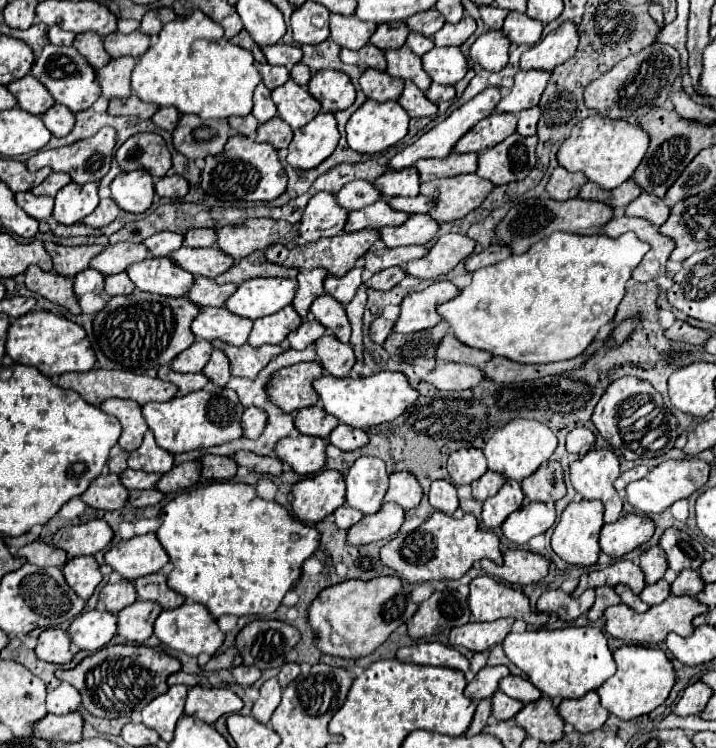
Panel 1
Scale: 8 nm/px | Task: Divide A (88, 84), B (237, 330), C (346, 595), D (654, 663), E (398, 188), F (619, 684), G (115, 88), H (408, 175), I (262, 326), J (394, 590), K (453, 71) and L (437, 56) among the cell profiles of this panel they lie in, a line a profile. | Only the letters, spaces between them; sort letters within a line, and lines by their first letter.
A
B
C J
D F
E H
G
I
K L

